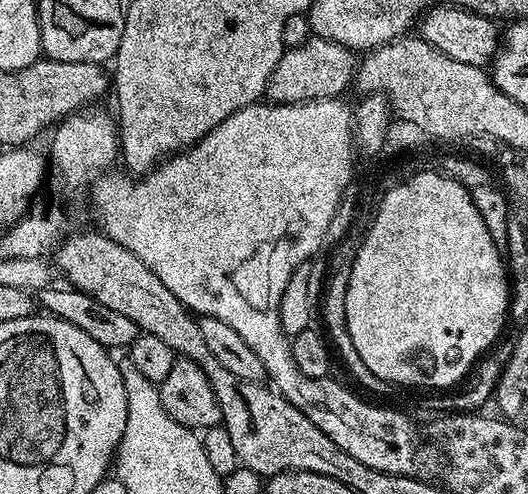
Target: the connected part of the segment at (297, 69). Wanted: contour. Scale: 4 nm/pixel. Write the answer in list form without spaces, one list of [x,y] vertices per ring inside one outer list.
[[[311,37],[301,45],[284,50],[277,69],[273,69],[273,77],[269,77],[266,98],[272,103],[308,103],[310,99],[334,99],[342,96],[344,94],[342,91],[347,86],[349,88],[352,86],[356,70],[356,52],[345,45],[337,45],[337,41]]]

